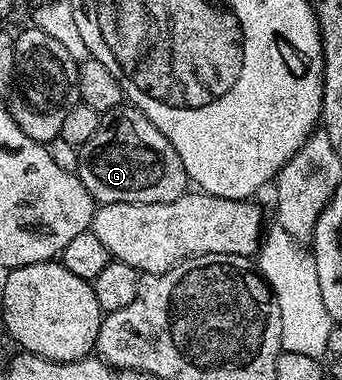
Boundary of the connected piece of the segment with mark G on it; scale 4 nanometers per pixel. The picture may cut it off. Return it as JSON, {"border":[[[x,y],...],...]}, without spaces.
{"border":[[[124,103],[117,109],[111,109],[100,116],[97,131],[93,131],[93,139],[79,149],[79,171],[77,176],[96,202],[109,203],[169,203],[183,196],[189,189],[189,178],[181,163],[181,155],[169,143],[157,127],[141,110],[130,103]]]}

